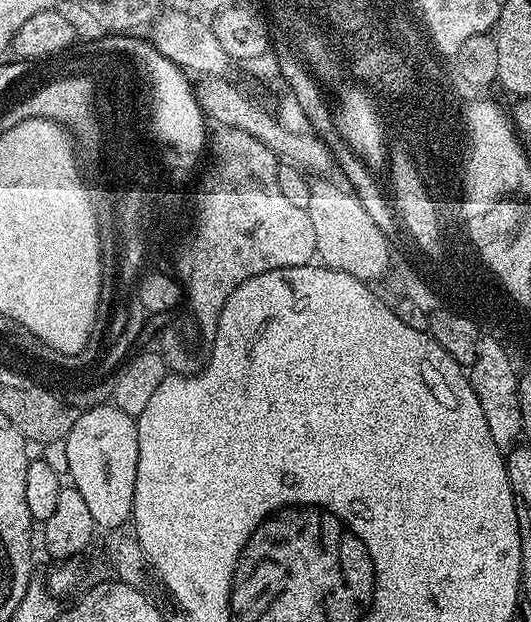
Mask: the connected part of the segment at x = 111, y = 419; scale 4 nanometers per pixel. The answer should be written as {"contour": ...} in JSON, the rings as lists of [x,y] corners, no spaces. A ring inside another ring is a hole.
{"contour":[[[111,403],[98,406],[93,414],[78,419],[78,424],[70,431],[70,439],[66,443],[66,459],[70,459],[67,476],[72,477],[71,488],[82,495],[90,515],[94,515],[94,523],[101,530],[116,529],[119,525],[128,525],[134,503],[134,483],[138,475],[138,431],[136,418],[126,415],[118,406]]]}

